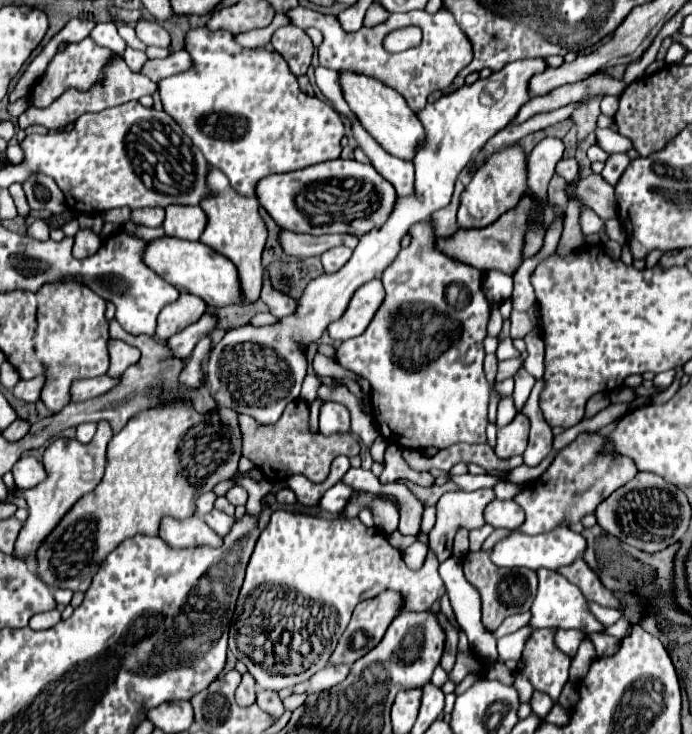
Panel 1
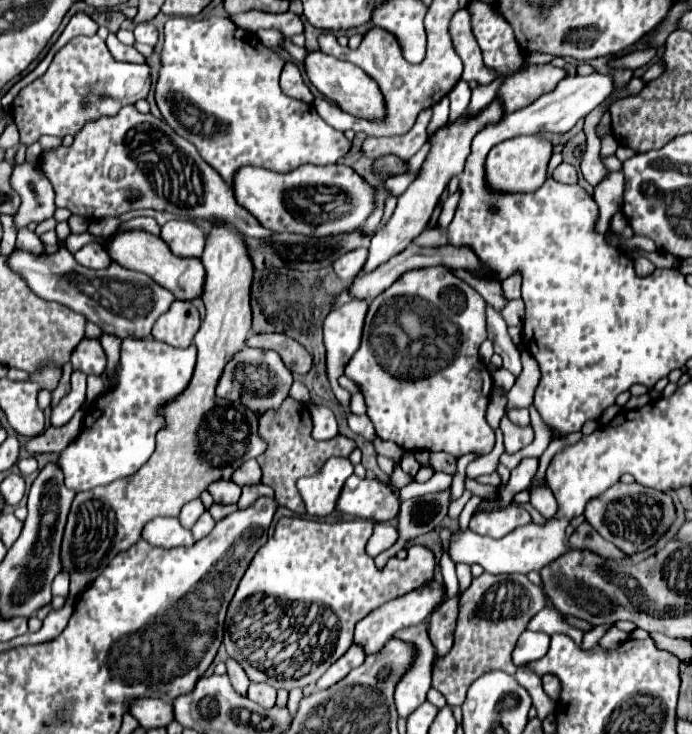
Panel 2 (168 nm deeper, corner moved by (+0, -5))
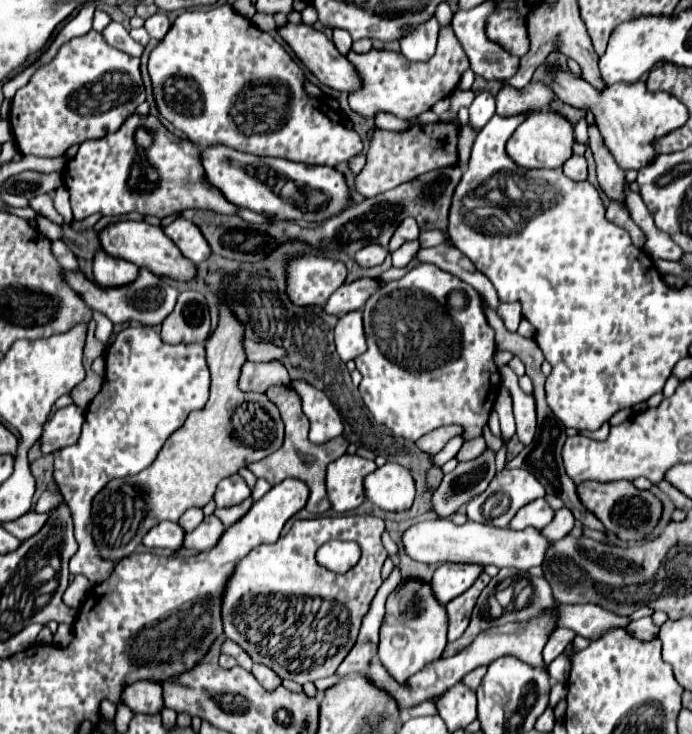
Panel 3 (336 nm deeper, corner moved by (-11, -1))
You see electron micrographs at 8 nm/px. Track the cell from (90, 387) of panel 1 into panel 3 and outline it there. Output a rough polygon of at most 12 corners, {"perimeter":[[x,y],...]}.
{"perimeter":[[56,410],[44,424],[42,454],[80,438],[84,410]]}

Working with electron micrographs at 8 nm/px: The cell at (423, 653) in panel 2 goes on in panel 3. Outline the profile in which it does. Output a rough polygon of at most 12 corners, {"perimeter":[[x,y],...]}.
{"perimeter":[[420,580],[386,600],[378,656],[398,684],[438,660],[446,608]]}

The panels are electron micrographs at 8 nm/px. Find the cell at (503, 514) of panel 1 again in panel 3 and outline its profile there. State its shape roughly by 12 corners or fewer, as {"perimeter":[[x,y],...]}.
{"perimeter":[[544,498],[522,506],[508,528],[544,528],[554,510]]}

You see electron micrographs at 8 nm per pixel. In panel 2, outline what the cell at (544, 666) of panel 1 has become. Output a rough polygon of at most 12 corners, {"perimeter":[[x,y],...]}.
{"perimeter":[[543,676],[543,690],[549,698],[559,698],[559,678]]}

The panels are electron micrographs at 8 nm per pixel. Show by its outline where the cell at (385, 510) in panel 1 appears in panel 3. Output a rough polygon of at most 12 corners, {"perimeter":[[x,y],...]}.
{"perimeter":[[386,462],[364,478],[366,500],[388,512],[414,502],[410,470]]}

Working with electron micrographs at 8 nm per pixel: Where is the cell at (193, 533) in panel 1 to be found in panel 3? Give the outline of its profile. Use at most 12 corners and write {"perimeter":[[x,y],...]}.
{"perimeter":[[160,522],[146,536],[144,546],[180,550],[184,528]]}

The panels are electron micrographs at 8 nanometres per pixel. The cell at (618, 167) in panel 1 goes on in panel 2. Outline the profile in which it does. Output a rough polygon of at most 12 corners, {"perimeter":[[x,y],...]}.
{"perimeter":[[611,172],[595,188],[599,204],[597,232],[621,210],[623,174]]}

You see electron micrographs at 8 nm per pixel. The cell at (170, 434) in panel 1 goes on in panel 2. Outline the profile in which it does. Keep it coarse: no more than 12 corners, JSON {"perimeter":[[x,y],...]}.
{"perimeter":[[233,226],[201,256],[197,366],[131,478],[77,492],[61,546],[73,596],[157,516],[267,450],[215,396],[251,330]]}

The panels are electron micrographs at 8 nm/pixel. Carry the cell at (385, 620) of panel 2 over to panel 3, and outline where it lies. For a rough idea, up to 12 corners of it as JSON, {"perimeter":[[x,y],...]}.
{"perimeter":[[440,564],[432,594],[444,606],[466,592],[482,566]]}

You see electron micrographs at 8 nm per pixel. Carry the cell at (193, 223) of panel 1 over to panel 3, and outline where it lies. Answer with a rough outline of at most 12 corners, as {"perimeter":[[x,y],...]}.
{"perimeter":[[184,218],[164,228],[180,252],[200,264],[212,256],[200,228]]}

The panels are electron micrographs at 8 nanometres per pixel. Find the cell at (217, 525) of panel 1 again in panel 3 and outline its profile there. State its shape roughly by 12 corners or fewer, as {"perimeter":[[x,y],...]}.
{"perimeter":[[214,514],[206,516],[184,546],[210,550],[226,526]]}

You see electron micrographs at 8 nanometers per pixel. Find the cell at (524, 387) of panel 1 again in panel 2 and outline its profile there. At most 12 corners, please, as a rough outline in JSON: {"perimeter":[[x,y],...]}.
{"perimeter":[[487,304],[487,336],[503,358],[503,368],[521,374],[519,350],[507,324]]}

